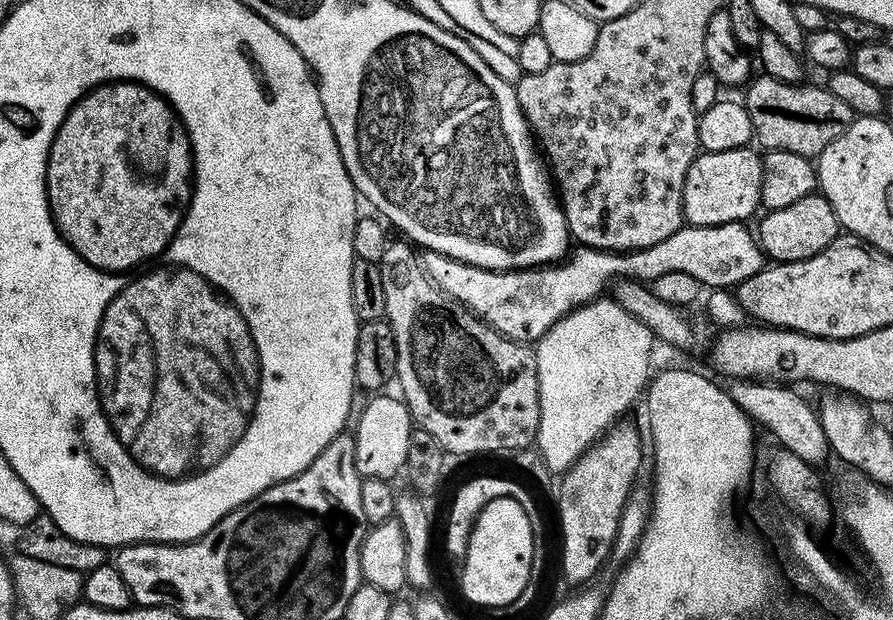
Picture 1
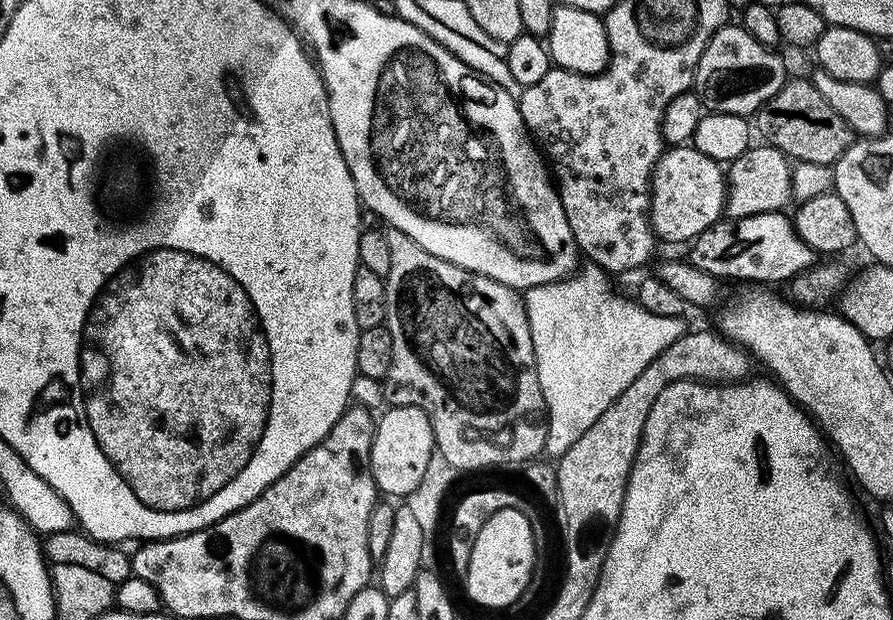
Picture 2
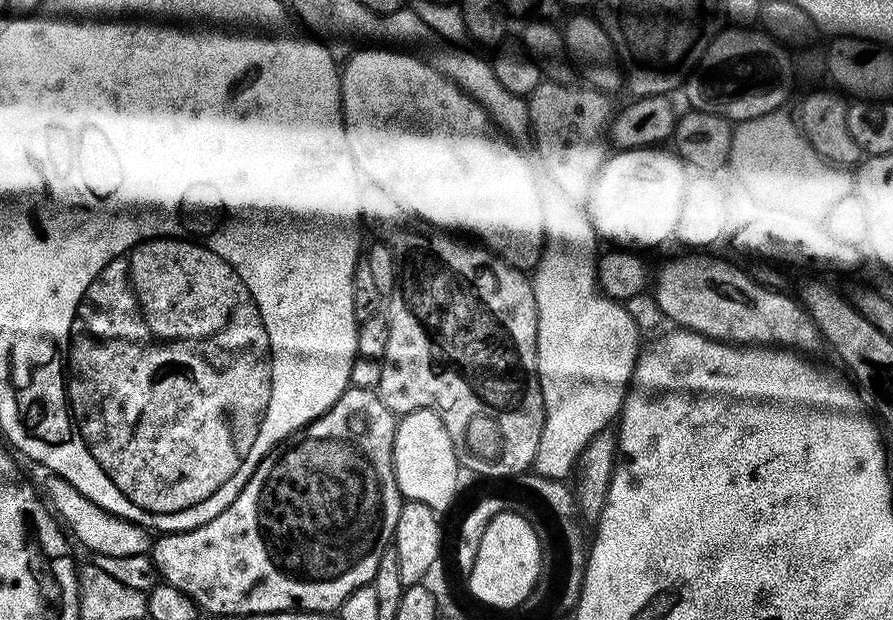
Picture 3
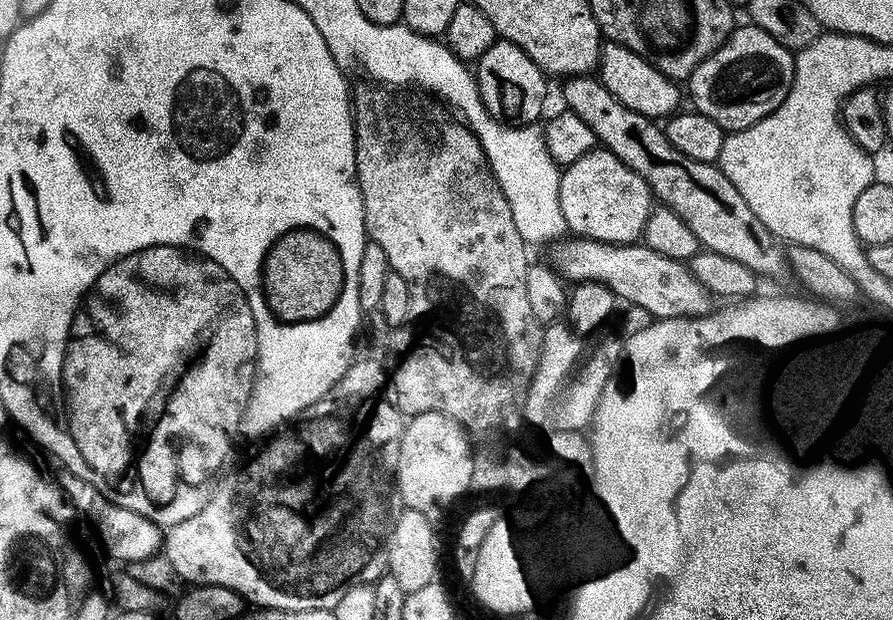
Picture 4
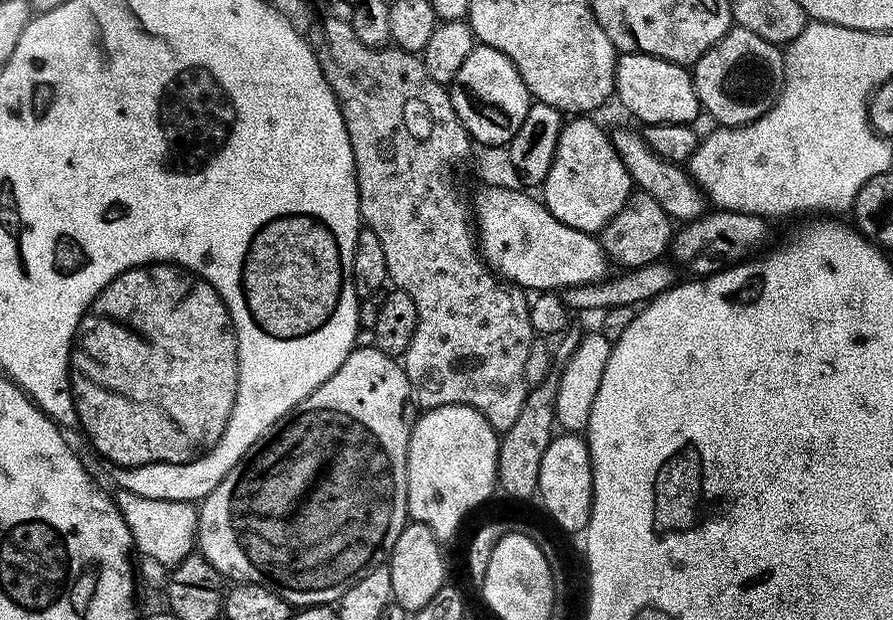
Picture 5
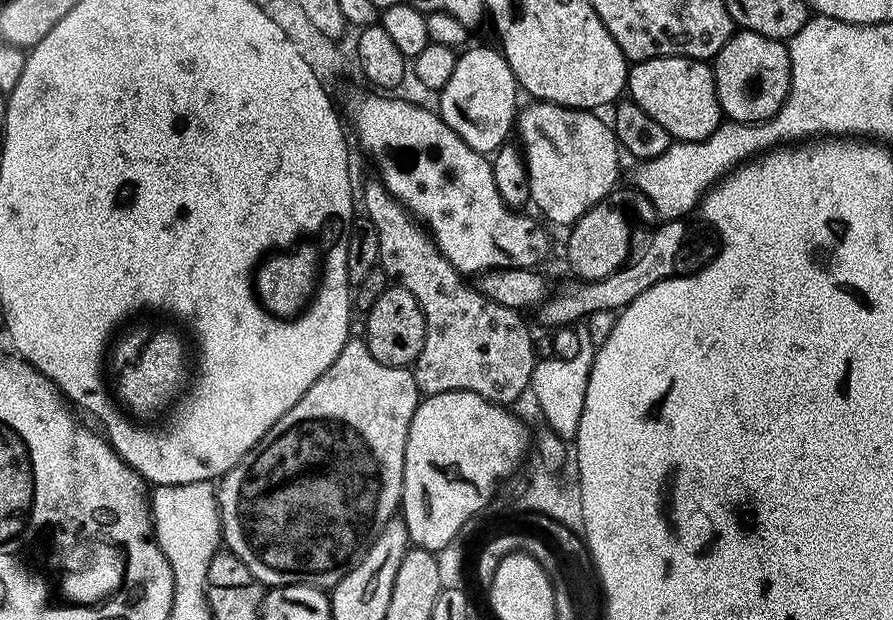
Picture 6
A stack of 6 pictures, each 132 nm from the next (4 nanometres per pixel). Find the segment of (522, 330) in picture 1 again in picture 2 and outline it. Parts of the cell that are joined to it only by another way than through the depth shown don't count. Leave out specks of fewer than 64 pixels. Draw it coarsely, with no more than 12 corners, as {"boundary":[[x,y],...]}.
{"boundary":[[783,211],[721,218],[691,241],[717,278],[790,282],[817,263]]}

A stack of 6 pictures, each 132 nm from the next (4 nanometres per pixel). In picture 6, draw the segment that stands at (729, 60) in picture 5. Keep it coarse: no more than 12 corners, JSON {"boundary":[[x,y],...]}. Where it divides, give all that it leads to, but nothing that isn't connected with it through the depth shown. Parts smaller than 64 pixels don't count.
{"boundary":[[733,31],[715,53],[720,110],[769,120],[788,97],[787,43]]}

